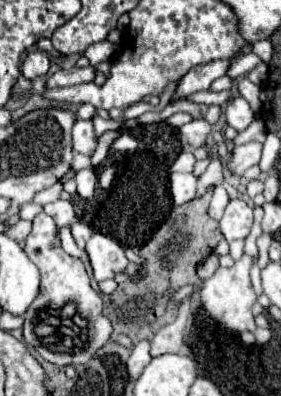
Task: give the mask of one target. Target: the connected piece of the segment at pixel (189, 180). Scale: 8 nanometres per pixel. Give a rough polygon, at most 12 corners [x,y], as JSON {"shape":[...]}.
{"shape":[[172,173],[170,183],[174,205],[196,197],[192,173]]}

